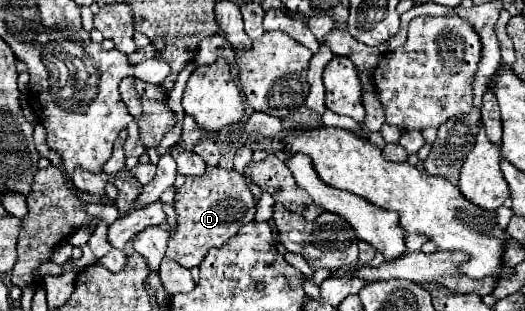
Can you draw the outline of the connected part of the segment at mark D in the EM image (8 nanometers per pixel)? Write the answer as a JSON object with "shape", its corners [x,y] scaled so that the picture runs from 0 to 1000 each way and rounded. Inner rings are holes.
{"shape":[[[396,537],[385,569],[354,569],[354,588],[339,608],[331,672],[339,691],[339,730],[320,775],[316,826],[358,865],[373,859],[396,801],[423,794],[461,723],[484,711],[488,685],[484,627],[465,569],[446,543],[423,537]]]}

